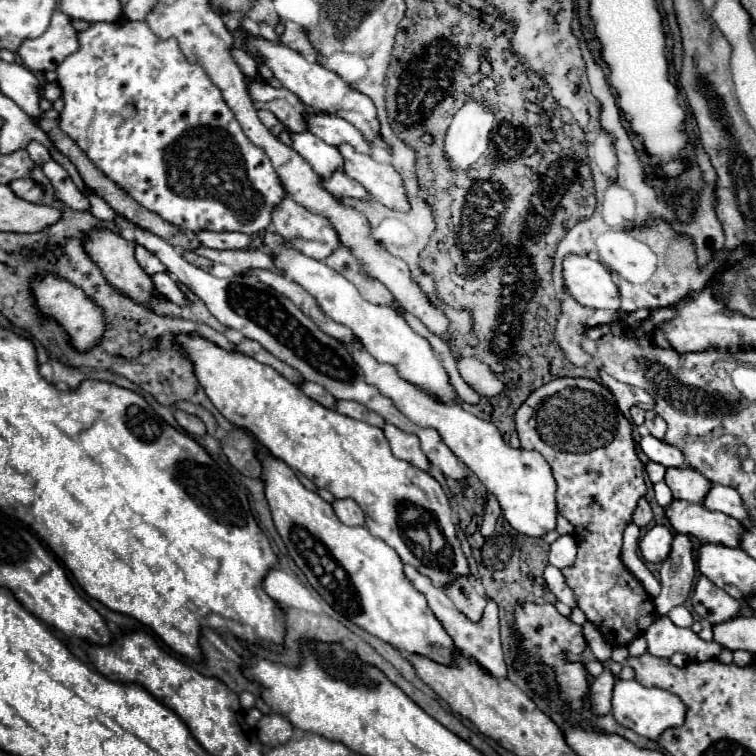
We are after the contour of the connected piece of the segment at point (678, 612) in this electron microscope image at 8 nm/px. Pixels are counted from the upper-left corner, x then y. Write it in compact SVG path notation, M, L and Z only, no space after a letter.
M675 606L675 608L671 608L667 616L669 616L677 626L691 626L691 624L693 624L693 616L691 616L691 612L689 612L685 606Z

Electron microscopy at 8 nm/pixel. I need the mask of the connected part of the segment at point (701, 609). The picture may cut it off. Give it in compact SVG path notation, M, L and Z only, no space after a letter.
M699 576L691 602L693 602L693 610L711 624L725 622L737 616L737 612L741 610L741 604L735 598L731 598L727 592L717 588L705 576Z

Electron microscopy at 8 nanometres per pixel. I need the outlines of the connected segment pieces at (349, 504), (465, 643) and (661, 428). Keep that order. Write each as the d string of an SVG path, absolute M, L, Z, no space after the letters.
M343 498L343 500L335 500L333 502L333 510L335 510L335 516L347 524L347 526L361 526L365 522L365 516L363 516L363 510L359 508L359 504L351 498Z
M403 564L403 570L405 570L405 576L407 580L413 584L415 590L419 590L425 598L427 598L427 604L431 608L431 612L435 614L435 618L443 624L445 632L453 638L453 644L465 654L465 656L471 656L475 658L483 668L487 668L489 672L493 672L495 676L507 676L507 664L505 664L505 658L503 658L503 648L501 648L501 640L499 640L499 618L497 618L497 604L495 600L487 600L487 606L485 606L485 614L479 622L471 622L467 620L455 606L453 602L445 596L445 592L441 588L437 588L435 584L431 584L431 580L427 580L427 576L423 576L415 566L411 564Z
M649 410L649 412L645 414L645 428L647 428L647 432L649 432L649 434L653 434L655 438L663 440L665 430L667 430L667 424L665 424L665 420L663 420L657 412Z

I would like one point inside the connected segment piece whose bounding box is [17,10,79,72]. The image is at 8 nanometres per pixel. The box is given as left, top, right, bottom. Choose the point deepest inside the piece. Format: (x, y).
(46, 52)

